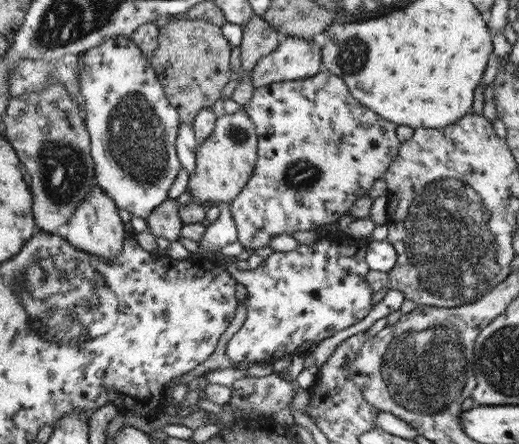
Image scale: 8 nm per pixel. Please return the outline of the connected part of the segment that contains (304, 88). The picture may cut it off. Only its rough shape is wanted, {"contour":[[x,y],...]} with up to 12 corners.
{"contour":[[325,69],[242,107],[255,170],[229,206],[262,248],[337,222],[396,125]]}

